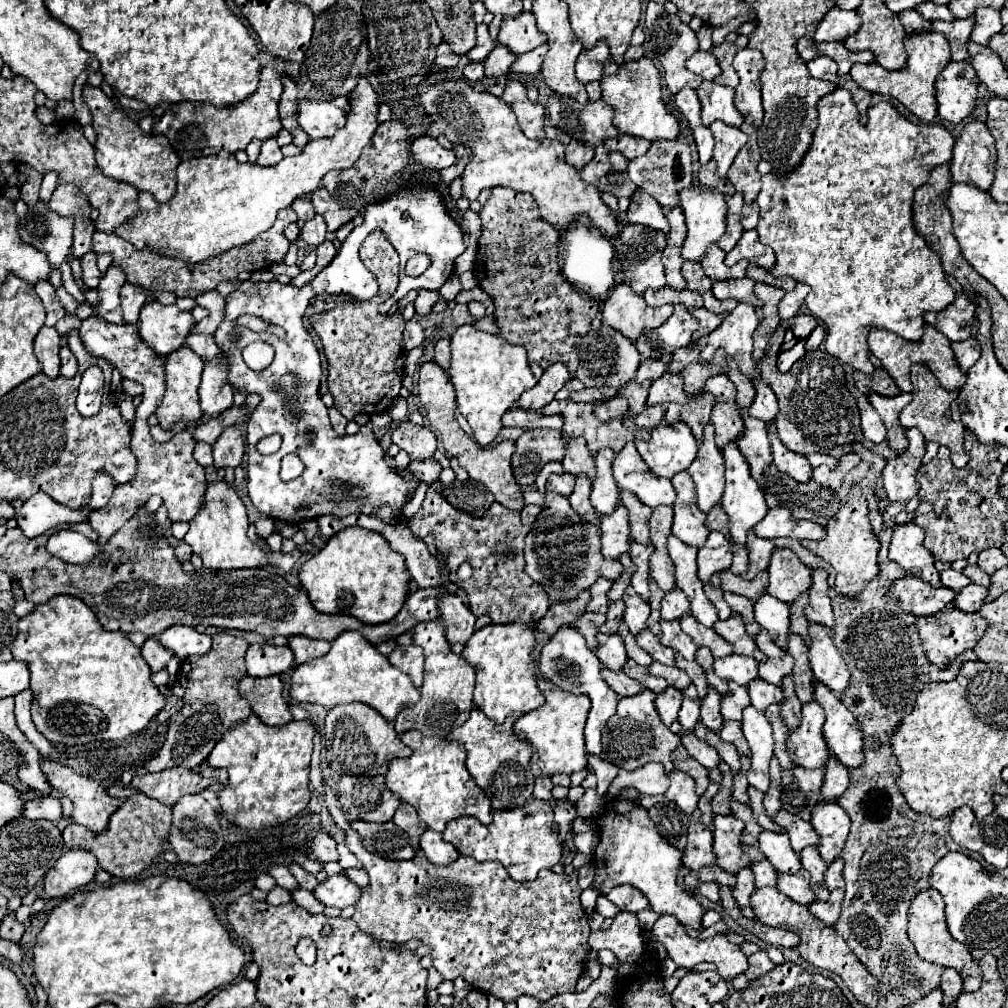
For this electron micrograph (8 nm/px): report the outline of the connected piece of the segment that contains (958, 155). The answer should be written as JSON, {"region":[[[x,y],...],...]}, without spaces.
{"region":[[[979,119],[969,121],[955,141],[951,173],[953,183],[973,183],[987,191],[995,171],[995,141],[987,125]]]}

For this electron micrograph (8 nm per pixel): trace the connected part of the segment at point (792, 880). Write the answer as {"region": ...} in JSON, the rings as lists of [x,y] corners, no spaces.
{"region":[[[799,869],[793,875],[777,873],[777,889],[801,905],[809,905],[815,899],[809,887],[809,873],[805,869]]]}

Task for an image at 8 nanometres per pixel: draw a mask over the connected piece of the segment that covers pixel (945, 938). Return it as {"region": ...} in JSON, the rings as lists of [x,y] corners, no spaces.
{"region":[[[925,889],[915,895],[915,899],[911,901],[909,913],[907,913],[907,921],[909,921],[907,937],[915,945],[917,955],[929,963],[957,969],[963,979],[963,991],[977,991],[977,987],[981,985],[981,969],[977,967],[975,959],[969,955],[967,947],[963,943],[957,943],[949,935],[949,931],[945,927],[945,919],[943,919],[943,899],[935,889]]]}

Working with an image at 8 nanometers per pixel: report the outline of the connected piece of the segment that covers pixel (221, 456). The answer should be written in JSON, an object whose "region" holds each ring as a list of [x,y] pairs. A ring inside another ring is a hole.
{"region":[[[227,427],[213,445],[215,469],[217,467],[237,467],[241,463],[243,451],[245,451],[245,441],[243,441],[241,429]]]}

